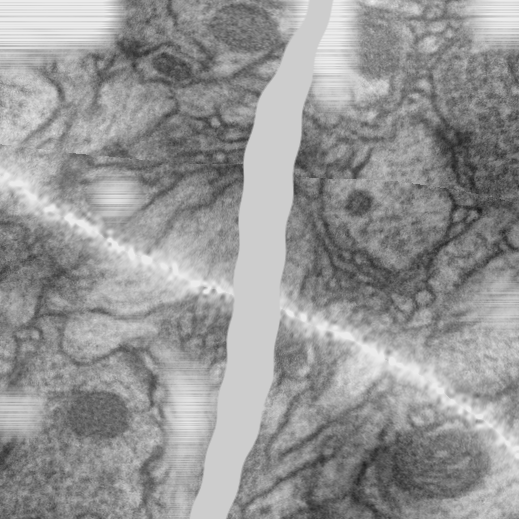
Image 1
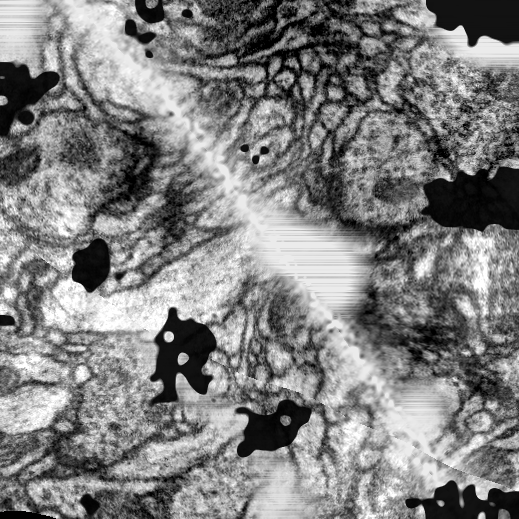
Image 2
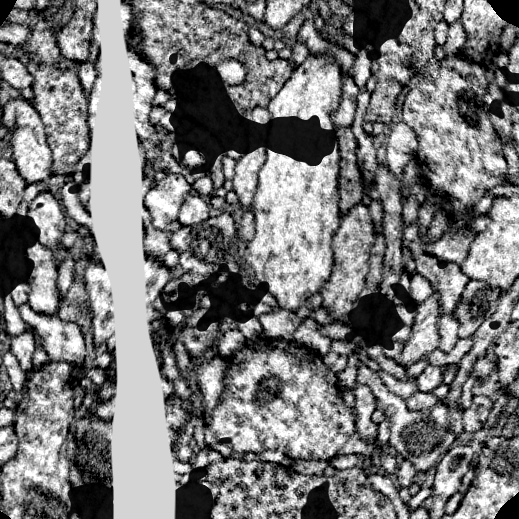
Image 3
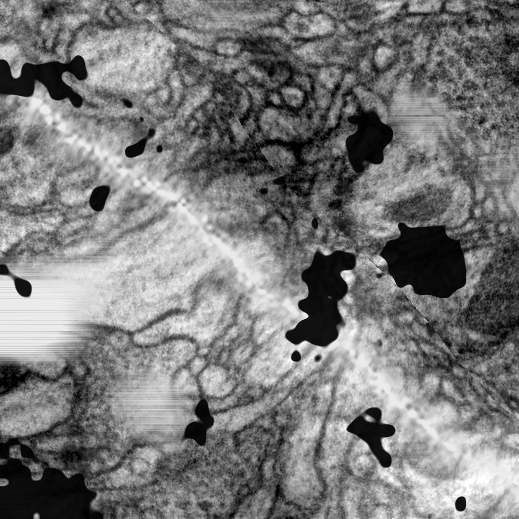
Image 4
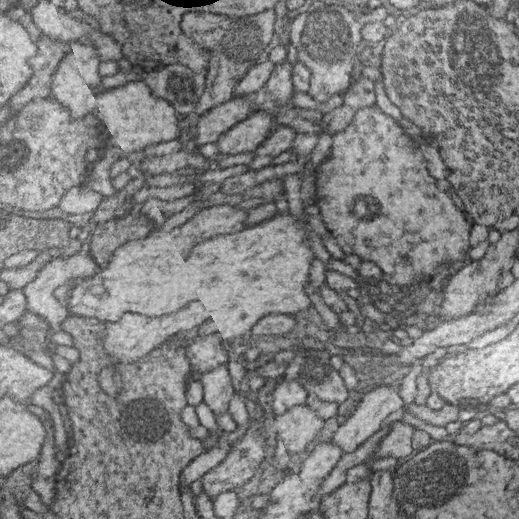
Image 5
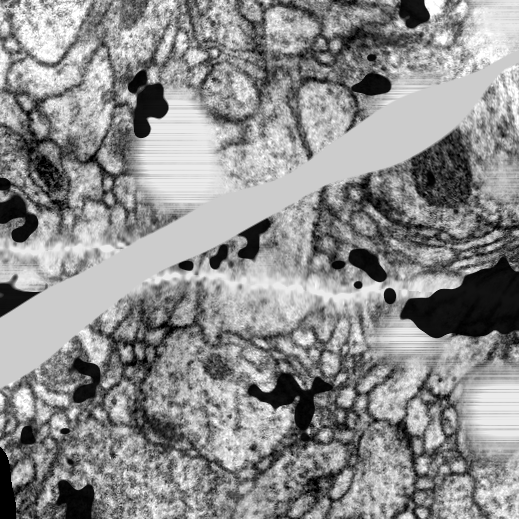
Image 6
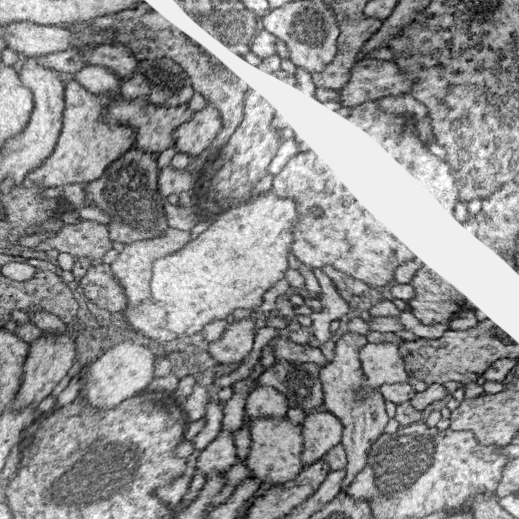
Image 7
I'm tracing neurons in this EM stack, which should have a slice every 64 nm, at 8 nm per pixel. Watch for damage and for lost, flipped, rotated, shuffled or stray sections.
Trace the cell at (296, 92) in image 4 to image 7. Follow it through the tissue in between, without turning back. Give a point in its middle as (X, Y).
(271, 65)

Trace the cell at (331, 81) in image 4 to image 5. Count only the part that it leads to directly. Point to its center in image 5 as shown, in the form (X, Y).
(300, 76)

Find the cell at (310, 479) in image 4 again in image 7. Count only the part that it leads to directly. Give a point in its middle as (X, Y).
(382, 365)

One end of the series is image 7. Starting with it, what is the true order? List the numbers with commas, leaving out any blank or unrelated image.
7, 6, 1, 5, 3, 2, 4

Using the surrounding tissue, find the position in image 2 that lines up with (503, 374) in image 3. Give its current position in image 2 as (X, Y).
(249, 23)

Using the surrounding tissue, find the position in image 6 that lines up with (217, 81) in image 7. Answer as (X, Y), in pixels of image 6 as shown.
(55, 224)

